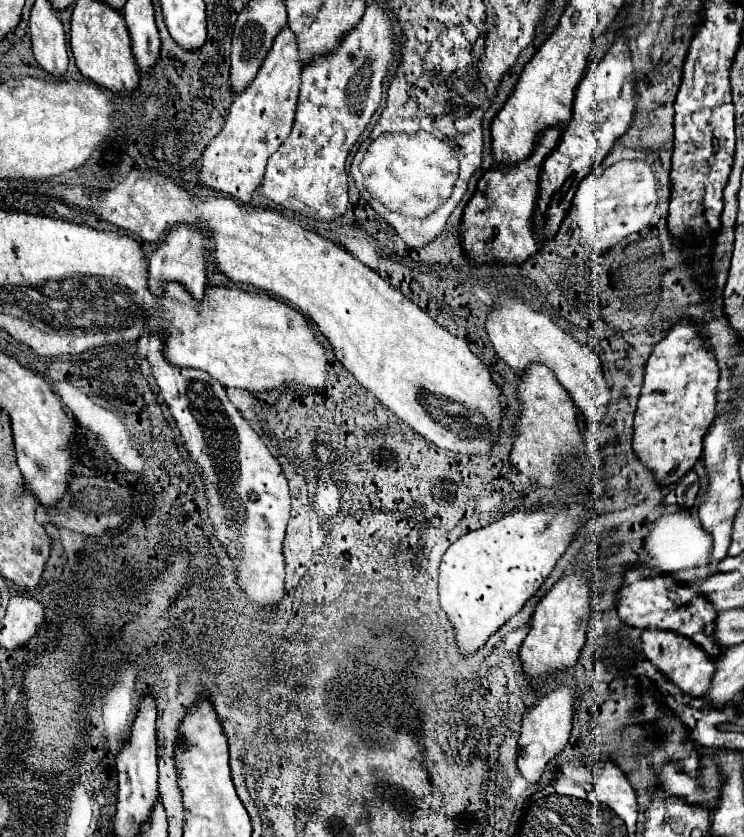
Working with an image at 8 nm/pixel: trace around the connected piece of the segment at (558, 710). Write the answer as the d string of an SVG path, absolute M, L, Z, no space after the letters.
M559 685L551 693L543 695L535 701L535 705L523 715L521 735L519 735L519 771L529 783L537 783L541 779L543 769L547 763L567 745L571 727L573 727L573 713L575 713L575 691L569 685Z

